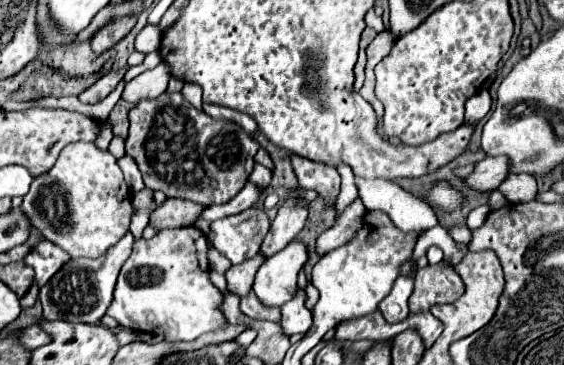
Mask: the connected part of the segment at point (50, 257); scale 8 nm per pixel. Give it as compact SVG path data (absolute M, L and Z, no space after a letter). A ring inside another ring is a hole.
M44 241L40 247L36 247L36 251L32 251L32 255L28 255L26 263L36 271L36 283L42 287L56 271L60 271L64 263L68 263L68 259L70 255L66 251L50 241Z

